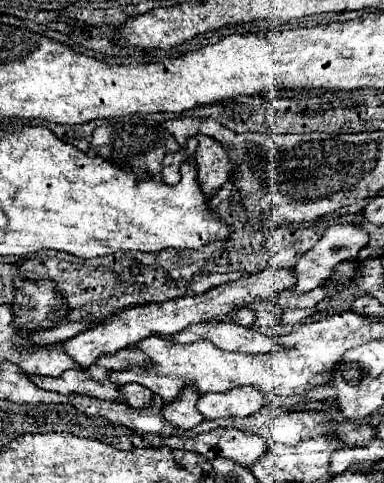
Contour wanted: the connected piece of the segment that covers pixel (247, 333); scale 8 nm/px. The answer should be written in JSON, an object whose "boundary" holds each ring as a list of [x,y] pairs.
{"boundary":[[[224,321],[190,325],[188,329],[184,329],[184,333],[176,333],[176,337],[164,337],[164,339],[172,339],[180,343],[194,343],[206,339],[224,351],[242,351],[242,353],[260,353],[260,351],[264,353],[264,349],[268,353],[278,349],[272,337],[254,331],[252,327],[240,327]]]}

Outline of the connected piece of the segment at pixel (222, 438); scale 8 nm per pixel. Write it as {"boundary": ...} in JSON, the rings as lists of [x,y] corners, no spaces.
{"boundary":[[[218,427],[212,433],[200,433],[198,437],[162,437],[162,435],[124,435],[118,437],[120,441],[120,449],[132,449],[132,447],[176,447],[176,449],[188,449],[188,451],[196,451],[200,455],[204,455],[206,459],[214,459],[214,457],[228,457],[234,459],[236,463],[250,467],[254,461],[258,461],[258,457],[262,457],[266,453],[266,441],[258,435],[250,435],[244,433],[240,429],[226,429],[226,427]]]}

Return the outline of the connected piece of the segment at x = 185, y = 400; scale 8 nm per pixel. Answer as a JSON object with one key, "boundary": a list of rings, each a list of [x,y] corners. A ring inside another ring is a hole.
{"boundary":[[[186,385],[180,391],[178,399],[164,405],[164,417],[180,429],[192,429],[194,425],[204,421],[204,415],[200,415],[196,409],[198,399],[200,399],[198,389],[194,385]]]}

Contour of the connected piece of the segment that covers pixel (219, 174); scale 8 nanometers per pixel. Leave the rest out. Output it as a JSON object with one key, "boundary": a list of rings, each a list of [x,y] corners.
{"boundary":[[[200,135],[194,159],[196,159],[198,183],[202,193],[206,197],[216,195],[226,185],[228,171],[232,171],[232,165],[224,147],[218,141]]]}

